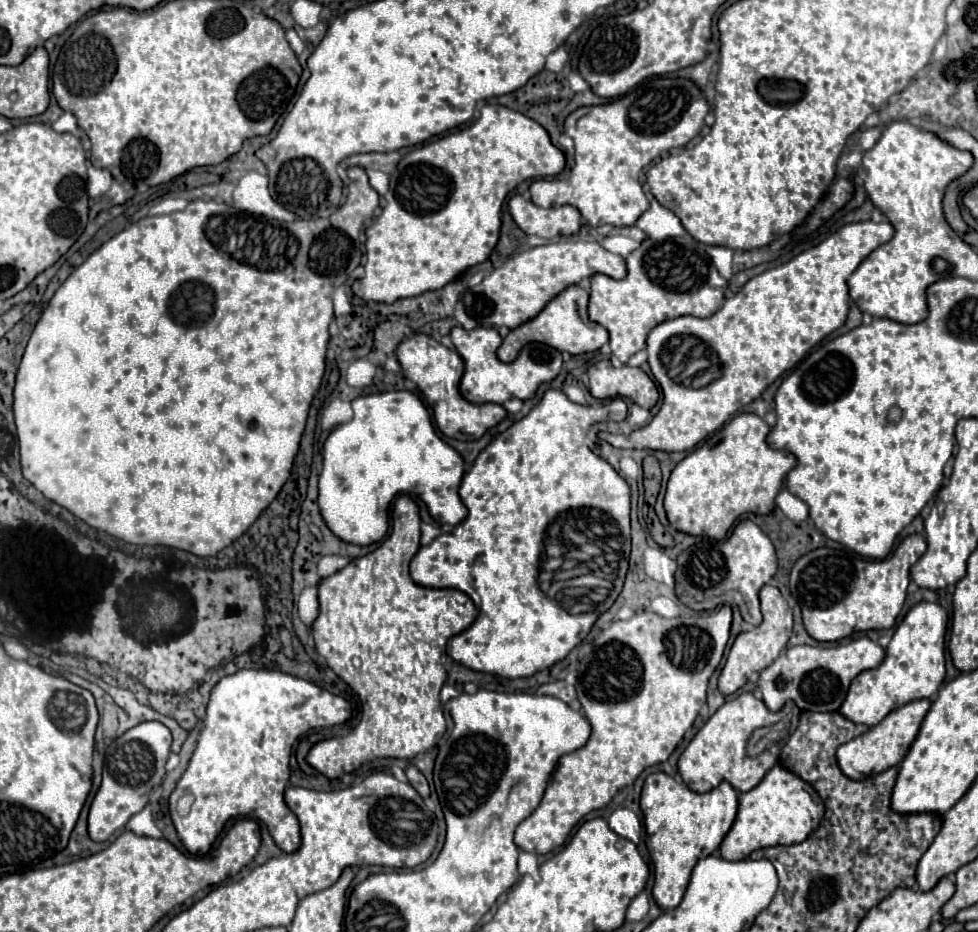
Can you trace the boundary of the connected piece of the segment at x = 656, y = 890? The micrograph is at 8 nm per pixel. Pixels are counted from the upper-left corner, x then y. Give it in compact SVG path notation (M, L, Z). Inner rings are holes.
M654 772L644 782L640 809L644 817L646 846L654 864L652 896L662 910L670 910L680 904L696 860L716 852L722 838L728 834L738 812L738 792L730 782L722 782L706 794L696 794L666 772Z

